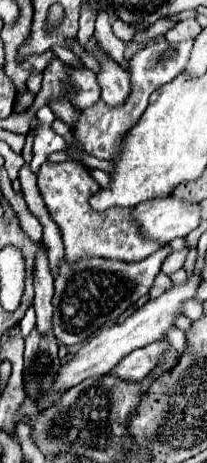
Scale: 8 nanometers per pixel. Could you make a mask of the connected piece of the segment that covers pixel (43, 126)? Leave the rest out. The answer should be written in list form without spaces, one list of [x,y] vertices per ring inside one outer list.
[[[42,106],[36,114],[38,118],[38,128],[34,128],[34,158],[32,158],[32,172],[36,174],[40,164],[58,148],[66,148],[66,142],[62,136],[58,136],[52,130],[52,122],[54,122],[54,112],[50,110],[50,106]]]

